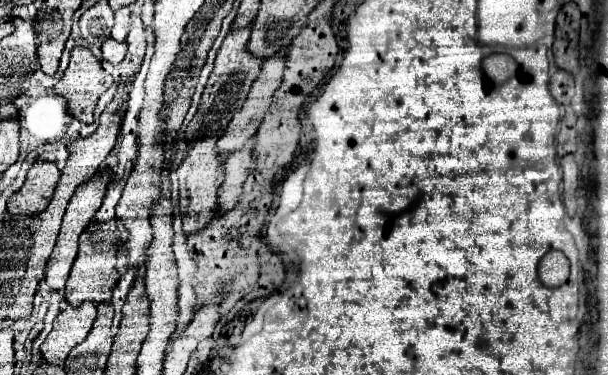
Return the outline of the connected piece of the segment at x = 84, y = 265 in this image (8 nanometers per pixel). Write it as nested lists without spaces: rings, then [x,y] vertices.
[[[90,221],[86,231],[80,235],[80,249],[74,259],[70,277],[64,287],[64,299],[72,305],[78,307],[82,301],[92,301],[92,303],[104,303],[110,301],[112,297],[112,287],[120,279],[114,263],[116,263],[116,251],[120,249],[122,241],[116,229],[116,221],[110,223],[100,223],[100,221]]]

